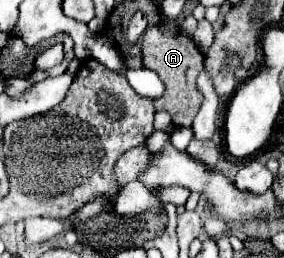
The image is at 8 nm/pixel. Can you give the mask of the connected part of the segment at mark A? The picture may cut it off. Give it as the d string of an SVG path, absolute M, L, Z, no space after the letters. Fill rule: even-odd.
M152 26L142 36L142 64L144 68L154 70L166 86L164 94L154 98L154 108L168 110L174 126L190 126L202 104L202 94L196 90L196 76L204 64L204 56L196 48L194 40L186 34L168 36L160 30L160 26Z

